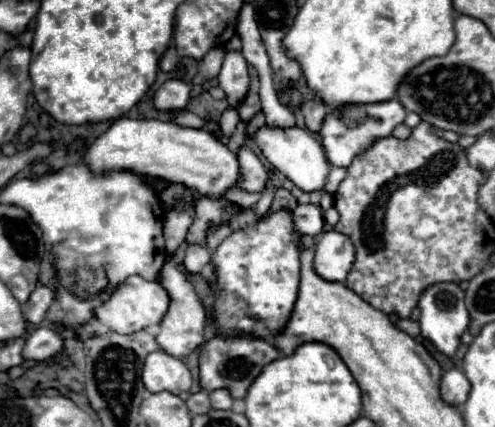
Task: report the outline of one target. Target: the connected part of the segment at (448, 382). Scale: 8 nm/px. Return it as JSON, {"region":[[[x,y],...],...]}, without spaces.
{"region":[[[450,369],[442,375],[442,383],[440,383],[440,395],[444,399],[444,403],[454,405],[454,407],[462,407],[468,399],[470,393],[470,381],[466,379],[466,375],[458,369]]]}

